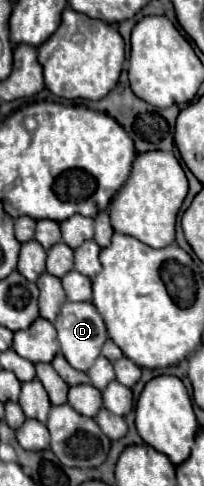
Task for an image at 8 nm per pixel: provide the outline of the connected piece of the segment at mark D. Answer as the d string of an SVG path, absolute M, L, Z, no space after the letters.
M65 302L61 306L61 312L55 320L55 328L57 328L57 338L61 344L61 352L67 358L67 362L77 368L87 372L95 358L101 354L101 346L107 340L107 330L105 330L105 322L101 318L101 314L97 312L97 308L91 302Z

